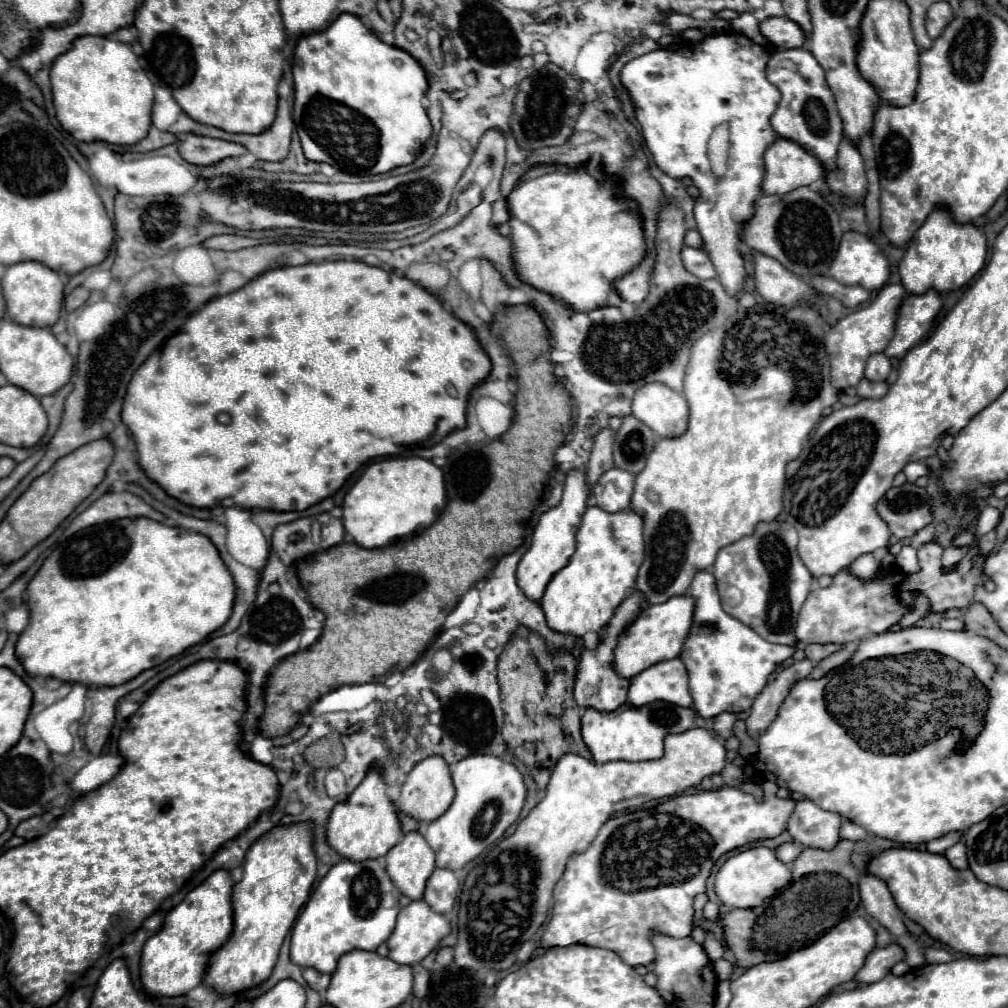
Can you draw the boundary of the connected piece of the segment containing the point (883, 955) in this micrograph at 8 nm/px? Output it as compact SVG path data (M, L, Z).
M892 943L892 945L884 947L884 949L876 947L876 949L866 957L866 963L864 963L864 967L856 973L854 981L860 983L860 985L862 985L862 983L864 983L864 985L876 983L876 981L884 979L884 977L890 973L890 969L892 969L898 961L902 961L902 959L904 959L904 951L902 951L900 945L896 945L896 943Z

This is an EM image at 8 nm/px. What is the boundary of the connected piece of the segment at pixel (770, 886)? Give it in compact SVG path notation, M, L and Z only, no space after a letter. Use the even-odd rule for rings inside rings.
M752 847L752 849L744 849L726 859L726 863L716 873L714 891L720 897L720 901L728 907L752 909L752 907L762 905L764 899L772 897L776 891L788 885L788 881L792 881L792 871L782 861L776 861L776 855L772 849Z

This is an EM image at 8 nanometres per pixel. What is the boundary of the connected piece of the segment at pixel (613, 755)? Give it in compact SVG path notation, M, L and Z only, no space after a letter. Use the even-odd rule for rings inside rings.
M654 701L642 707L624 705L622 709L612 713L600 713L588 707L582 713L582 739L596 763L660 759L664 753L664 737L668 733L684 733L692 727L694 727L694 709L678 707L666 701Z

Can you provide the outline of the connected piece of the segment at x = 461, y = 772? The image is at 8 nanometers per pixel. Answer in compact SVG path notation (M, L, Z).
M468 755L452 765L456 797L444 815L424 825L424 839L436 853L436 867L462 869L486 847L498 841L518 819L526 801L524 775L514 763L496 755Z

